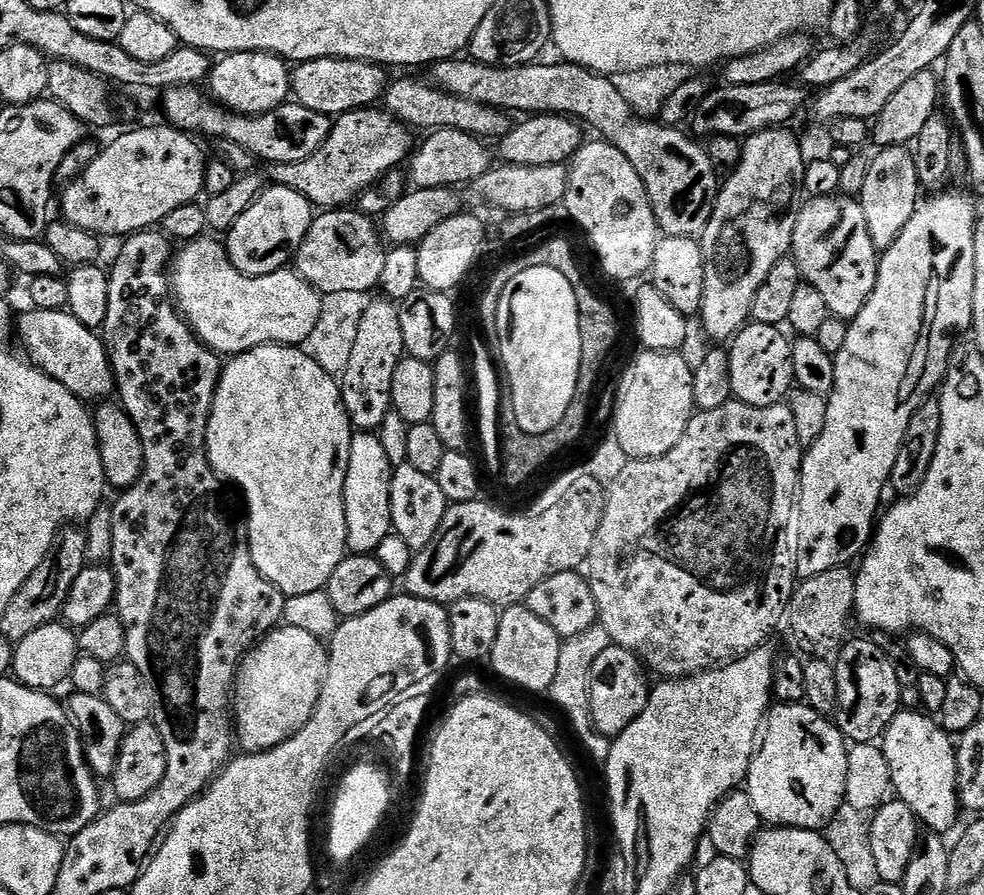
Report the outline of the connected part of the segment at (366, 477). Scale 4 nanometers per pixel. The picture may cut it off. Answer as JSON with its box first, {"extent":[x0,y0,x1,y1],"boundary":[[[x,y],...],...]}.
{"extent":[344,430,394,554],"boundary":[[[368,430],[353,435],[350,446],[350,462],[344,487],[344,505],[348,522],[348,547],[356,554],[372,554],[392,532],[390,514],[390,482],[394,460],[388,457],[382,441]]]}

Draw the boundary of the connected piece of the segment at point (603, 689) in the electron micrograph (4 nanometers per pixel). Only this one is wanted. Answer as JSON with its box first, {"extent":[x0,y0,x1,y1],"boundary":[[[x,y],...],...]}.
{"extent":[590,646,649,738],"boundary":[[[615,646],[602,650],[598,662],[594,662],[594,670],[590,674],[590,710],[594,726],[602,735],[615,738],[646,710],[648,705],[649,673],[639,656],[630,650]]]}

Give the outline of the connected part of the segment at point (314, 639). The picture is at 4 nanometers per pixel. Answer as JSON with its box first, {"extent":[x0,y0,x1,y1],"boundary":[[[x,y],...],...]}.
{"extent":[234,626,330,753],"boundary":[[[287,626],[268,633],[243,660],[234,685],[234,724],[245,753],[268,752],[306,726],[320,703],[330,652],[321,637]]]}

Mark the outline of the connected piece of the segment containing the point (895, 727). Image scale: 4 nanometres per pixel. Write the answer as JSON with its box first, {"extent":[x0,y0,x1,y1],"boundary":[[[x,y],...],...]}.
{"extent":[882,710,961,834],"boundary":[[[901,710],[890,722],[890,726],[884,731],[882,737],[882,747],[884,757],[890,766],[890,778],[895,795],[916,816],[921,825],[924,824],[936,834],[947,833],[947,828],[952,828],[956,824],[956,815],[961,815],[960,793],[956,790],[956,750],[957,745],[935,724],[931,715],[920,710]]]}

